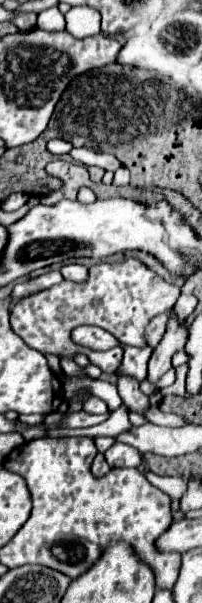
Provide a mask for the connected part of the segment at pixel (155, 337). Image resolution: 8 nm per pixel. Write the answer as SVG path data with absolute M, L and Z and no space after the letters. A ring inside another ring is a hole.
M168 312L158 314L158 316L152 318L152 320L148 322L148 326L146 326L146 344L152 346L152 348L156 348L156 344L158 344L160 338L162 338L162 334L166 332L166 314L168 314Z

